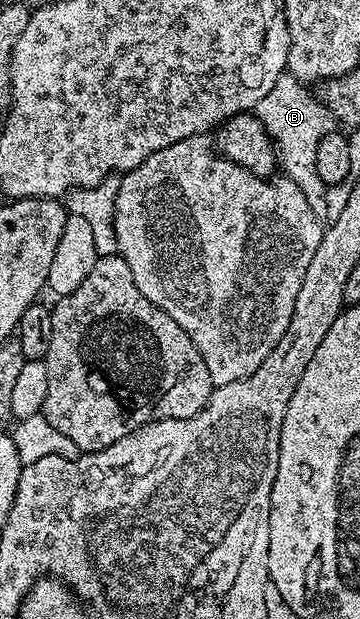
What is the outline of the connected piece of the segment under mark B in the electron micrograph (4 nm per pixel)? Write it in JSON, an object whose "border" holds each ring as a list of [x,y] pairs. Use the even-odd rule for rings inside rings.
{"border":[[[285,72],[277,78],[277,83],[273,84],[268,95],[255,106],[253,113],[261,120],[262,126],[275,143],[277,158],[284,175],[301,188],[313,214],[323,220],[330,215],[327,202],[329,190],[317,174],[317,147],[324,136],[334,131],[335,121],[318,97],[312,93],[310,95],[308,90],[310,89],[304,83]]]}

